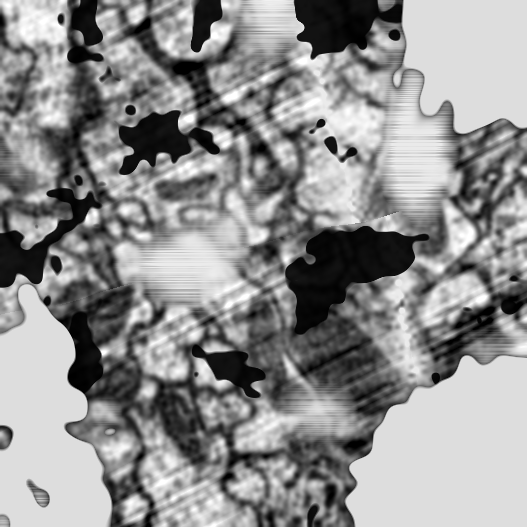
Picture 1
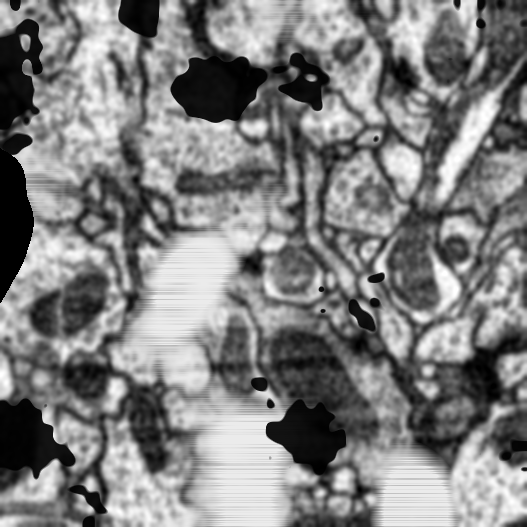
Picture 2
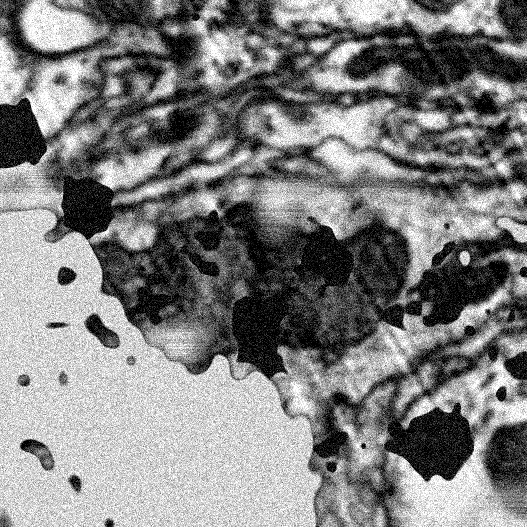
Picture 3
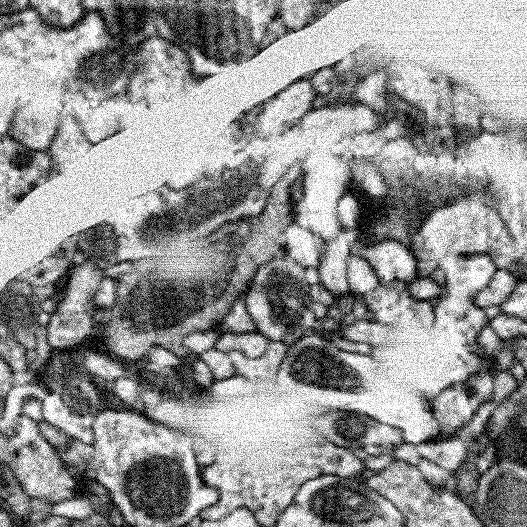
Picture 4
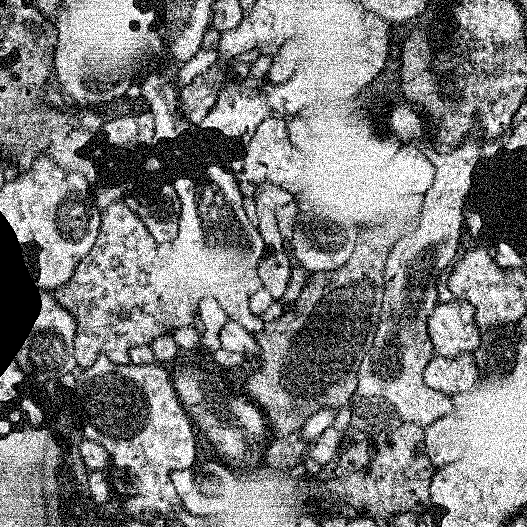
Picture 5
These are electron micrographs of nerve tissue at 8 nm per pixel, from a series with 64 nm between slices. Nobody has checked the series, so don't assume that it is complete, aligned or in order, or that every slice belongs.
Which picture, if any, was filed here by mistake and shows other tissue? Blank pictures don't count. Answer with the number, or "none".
3

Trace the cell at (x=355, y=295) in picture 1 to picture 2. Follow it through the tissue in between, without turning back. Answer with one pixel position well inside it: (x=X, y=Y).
(x=334, y=306)

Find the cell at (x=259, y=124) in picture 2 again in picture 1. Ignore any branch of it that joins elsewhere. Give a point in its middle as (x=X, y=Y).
(x=221, y=137)

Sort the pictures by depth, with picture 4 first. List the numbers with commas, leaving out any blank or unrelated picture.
4, 5, 1, 2

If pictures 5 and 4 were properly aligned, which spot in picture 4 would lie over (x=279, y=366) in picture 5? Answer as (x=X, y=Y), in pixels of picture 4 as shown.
(x=151, y=340)

